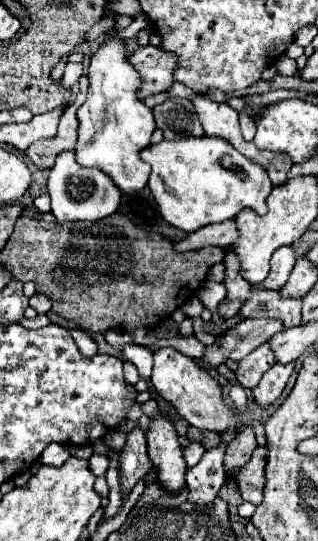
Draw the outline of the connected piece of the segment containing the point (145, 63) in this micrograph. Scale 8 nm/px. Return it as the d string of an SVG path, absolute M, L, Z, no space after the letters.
M147 45L147 47L139 47L127 59L141 75L137 97L155 95L169 89L173 81L171 71L175 71L175 55L167 55L159 47Z

